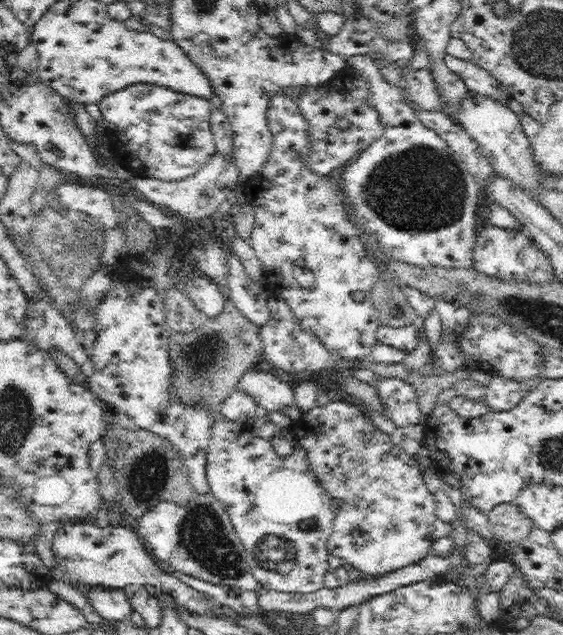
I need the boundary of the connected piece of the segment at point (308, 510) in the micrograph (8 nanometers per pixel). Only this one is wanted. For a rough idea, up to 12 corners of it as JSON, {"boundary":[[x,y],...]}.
{"boundary":[[215,418],[205,472],[267,590],[324,586],[335,502],[305,449]]}

